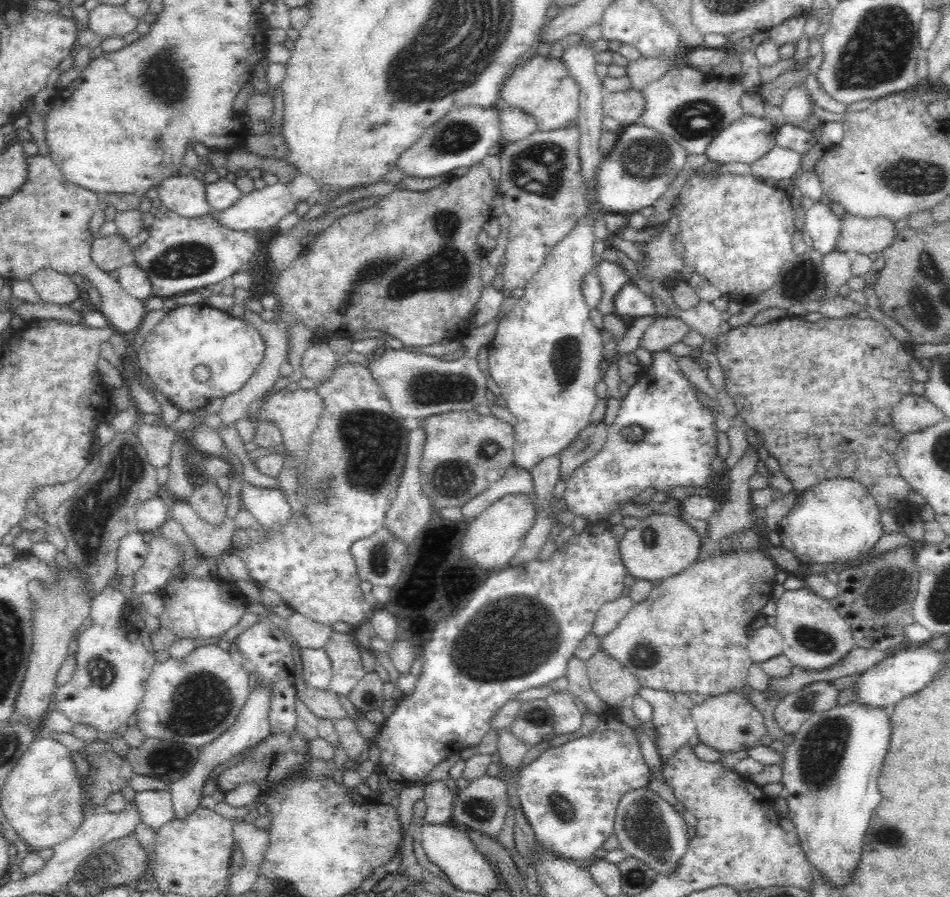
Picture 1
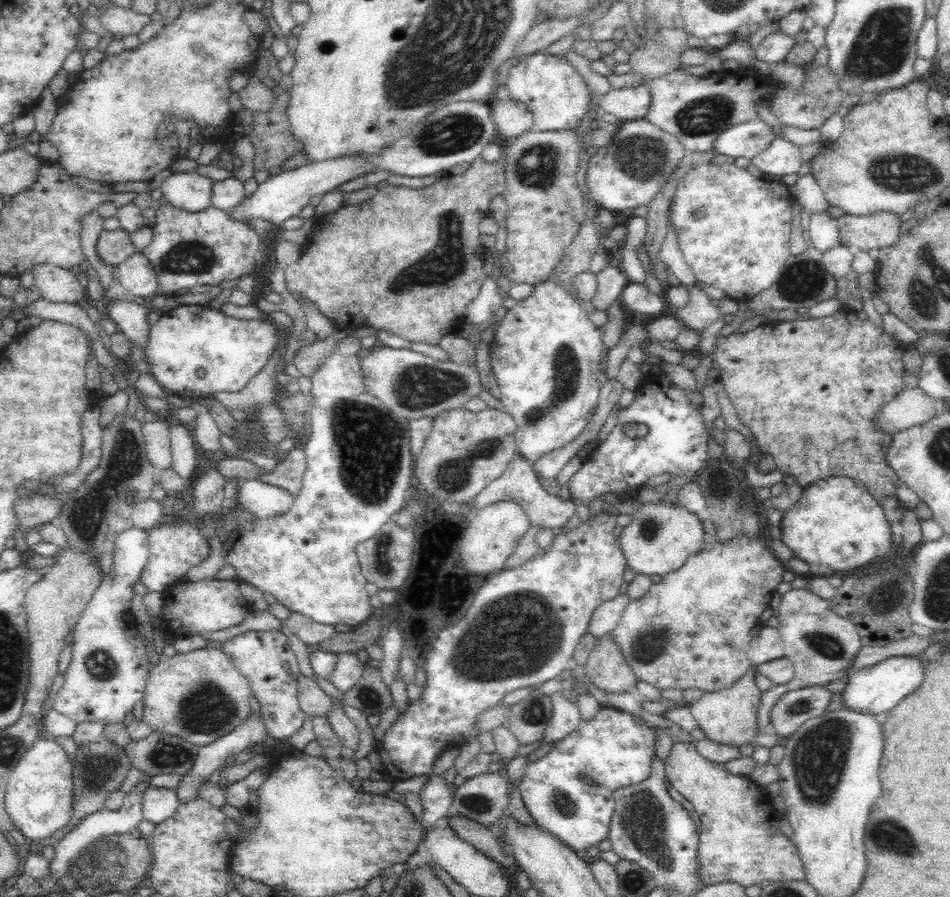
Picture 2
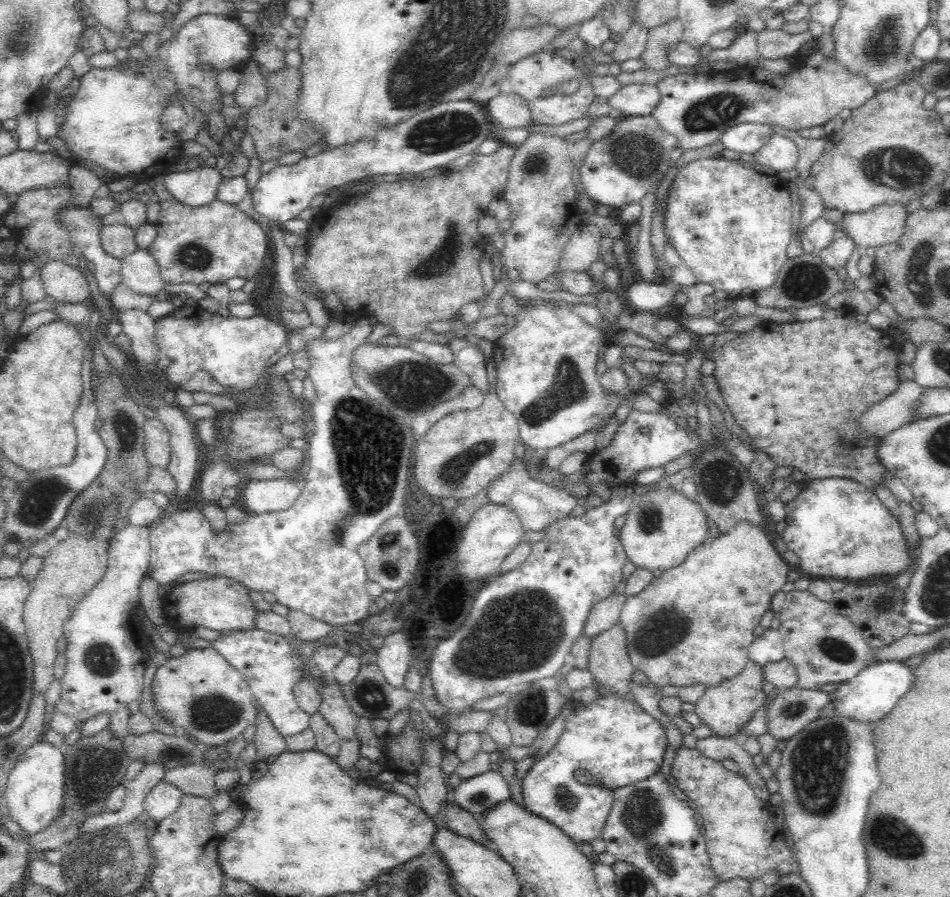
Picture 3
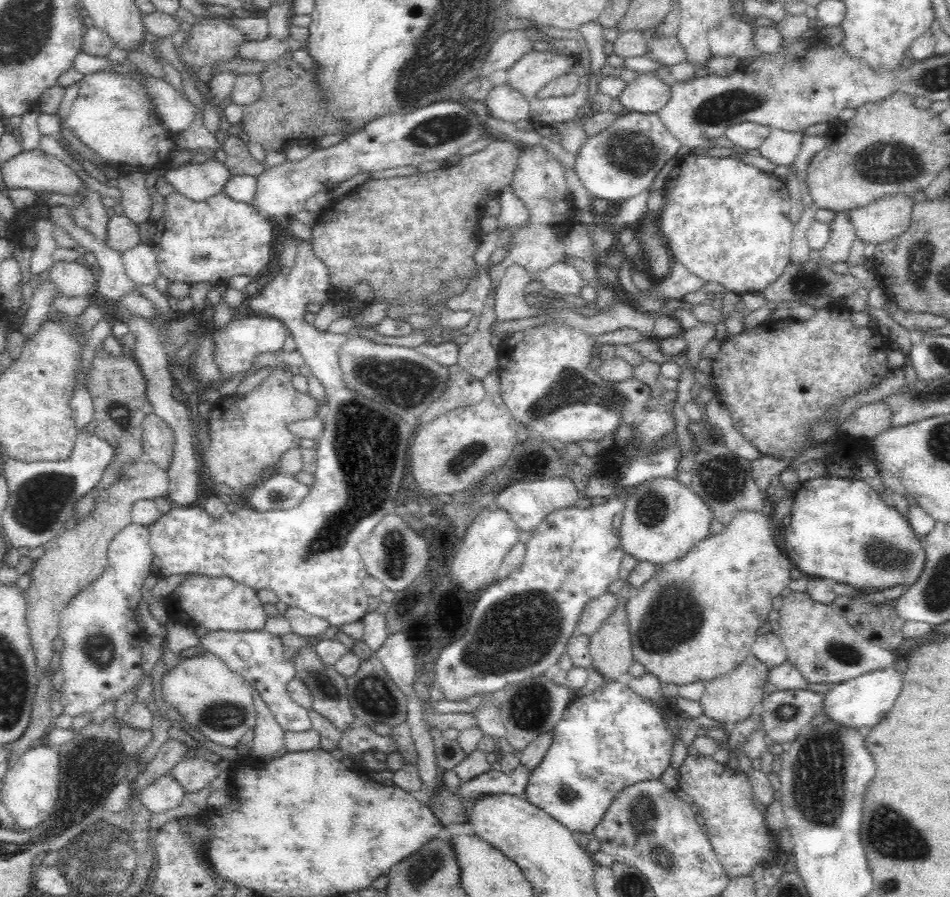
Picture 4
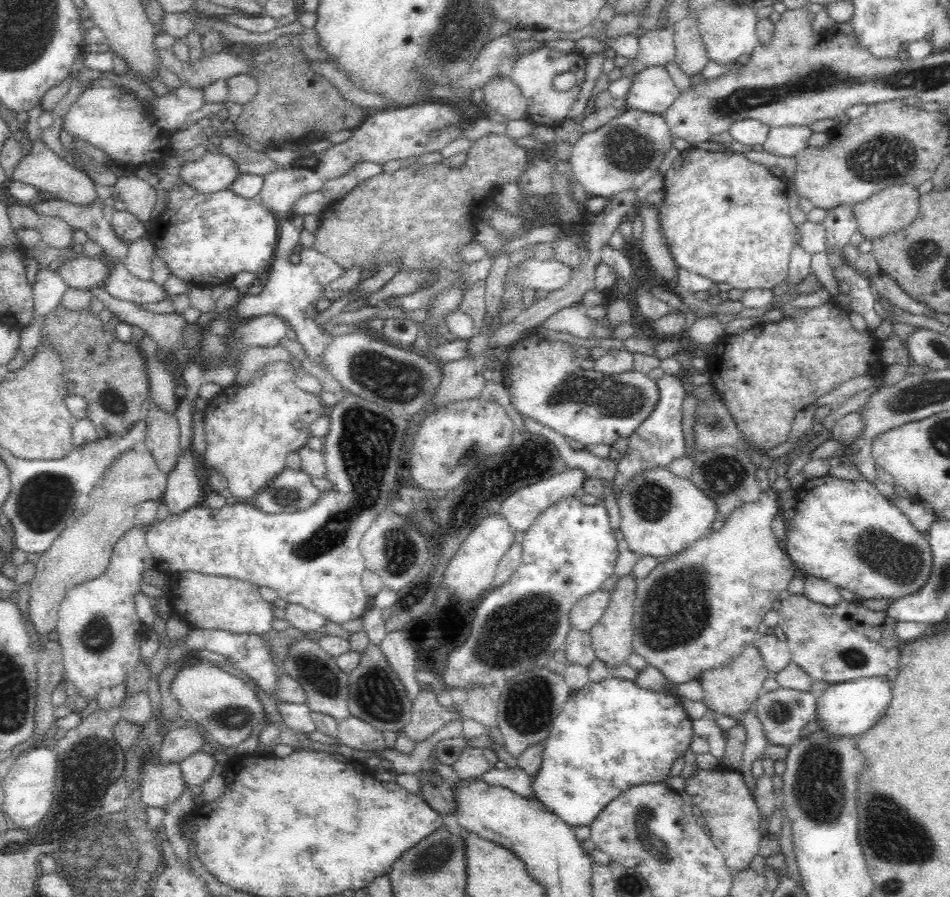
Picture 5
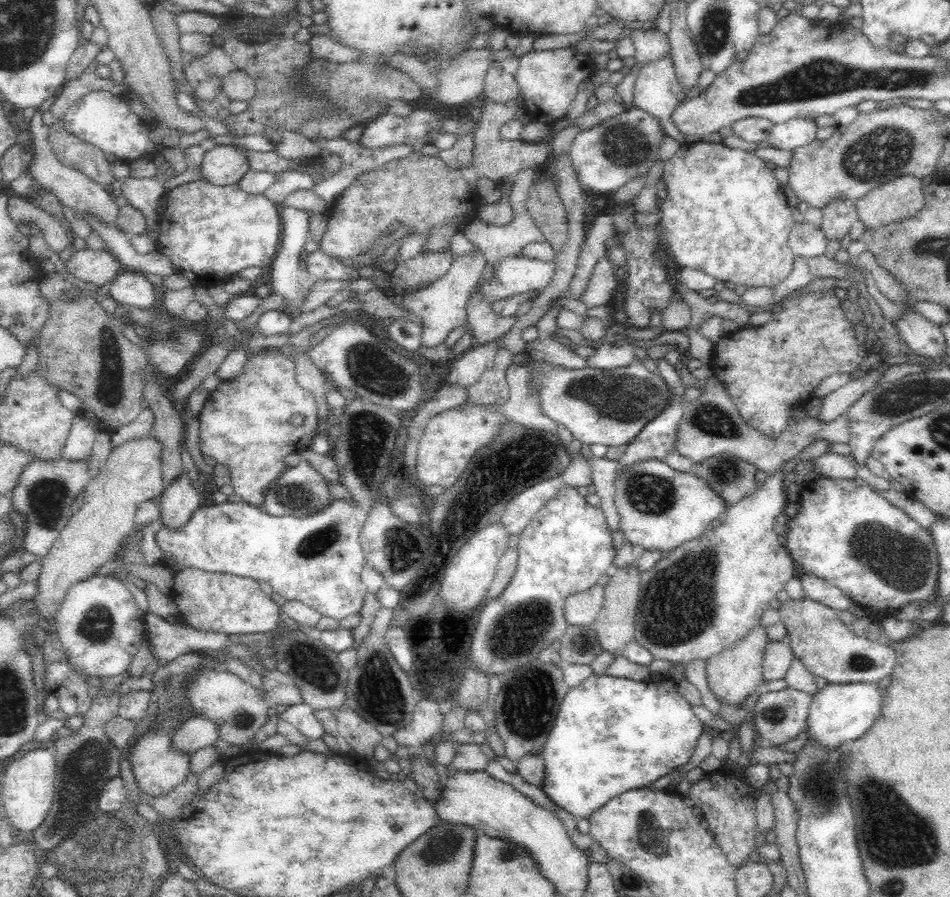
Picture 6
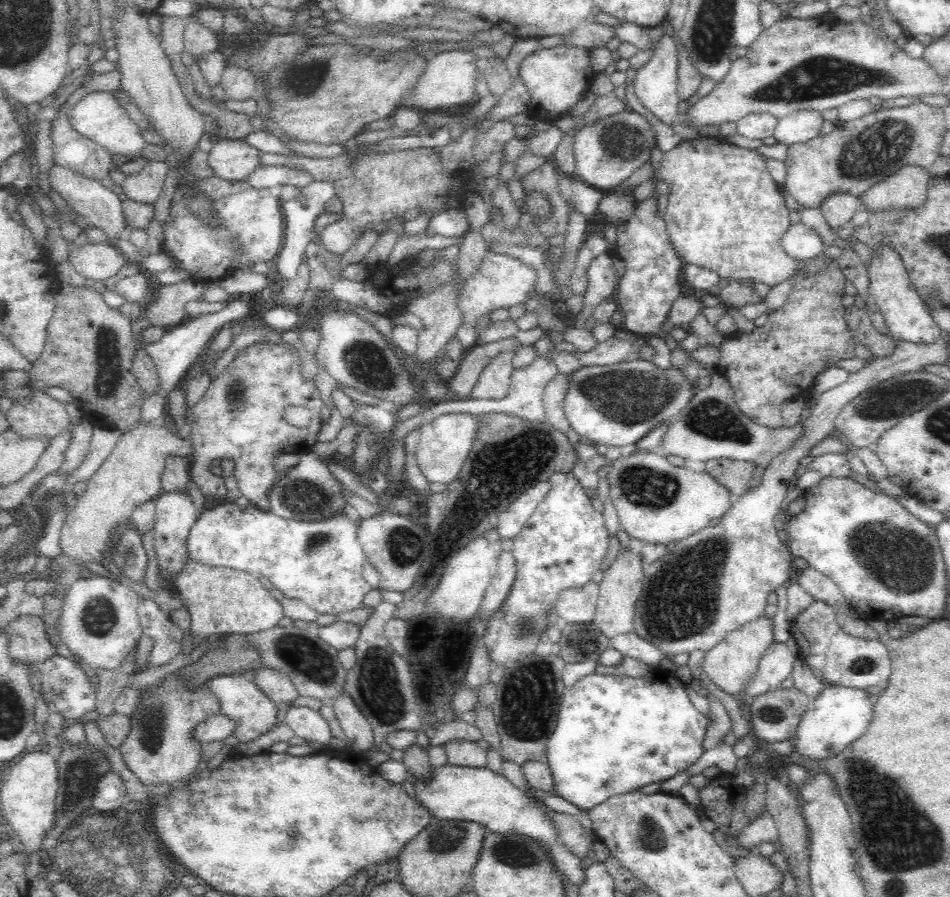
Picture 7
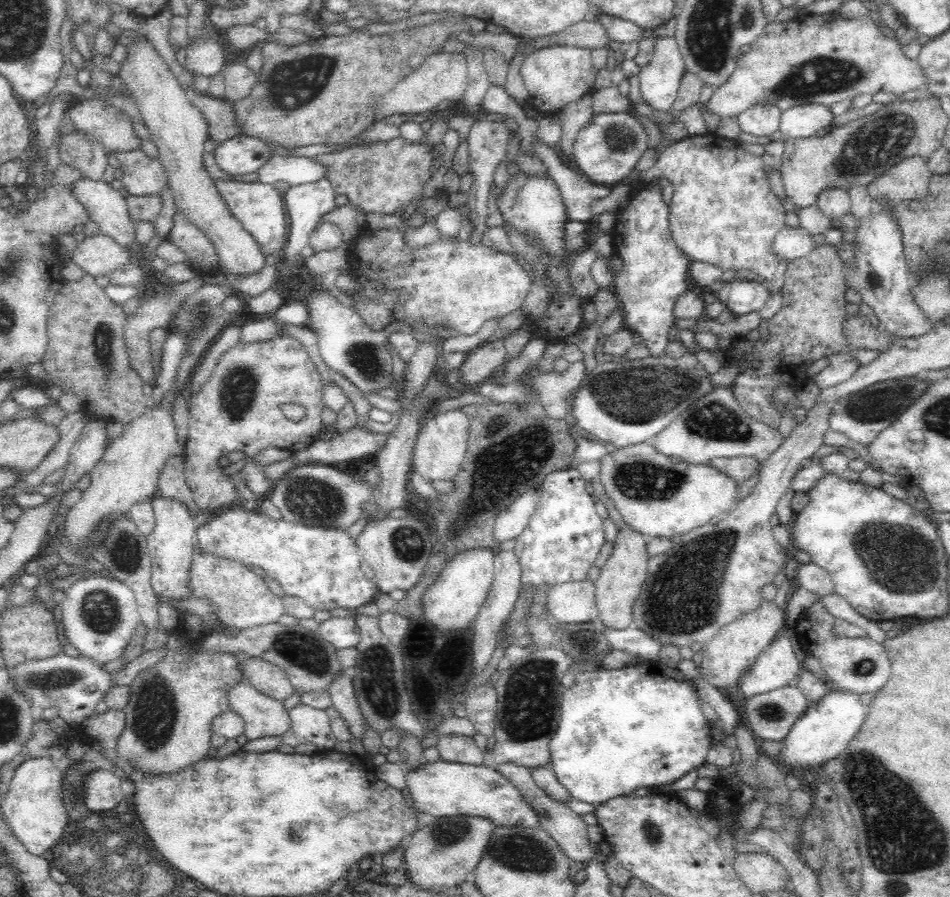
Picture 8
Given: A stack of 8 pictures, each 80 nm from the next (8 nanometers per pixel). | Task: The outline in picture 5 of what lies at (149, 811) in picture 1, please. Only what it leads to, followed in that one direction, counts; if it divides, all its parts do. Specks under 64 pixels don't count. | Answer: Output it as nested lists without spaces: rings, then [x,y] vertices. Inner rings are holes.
[[[158,757],[148,758],[141,777],[141,799],[146,808],[170,806],[179,800],[185,788],[178,763],[158,765]]]

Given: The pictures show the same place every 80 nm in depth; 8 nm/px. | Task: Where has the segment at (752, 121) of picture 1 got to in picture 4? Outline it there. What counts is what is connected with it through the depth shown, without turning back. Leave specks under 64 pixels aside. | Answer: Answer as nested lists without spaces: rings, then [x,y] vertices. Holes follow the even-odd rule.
[[[740,122],[730,125],[724,131],[723,136],[728,139],[738,152],[745,152],[751,149],[759,149],[770,136],[771,127],[755,122]]]

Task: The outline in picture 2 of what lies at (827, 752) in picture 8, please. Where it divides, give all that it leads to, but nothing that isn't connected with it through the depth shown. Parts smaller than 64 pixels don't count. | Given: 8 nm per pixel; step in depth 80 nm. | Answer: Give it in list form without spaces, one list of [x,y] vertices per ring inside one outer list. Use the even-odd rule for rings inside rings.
[[[918,654],[892,656],[872,666],[857,670],[847,677],[846,689],[841,692],[845,706],[868,714],[877,715],[880,712],[890,712],[898,702],[921,687],[925,677],[925,666],[928,662],[928,660],[919,657]]]

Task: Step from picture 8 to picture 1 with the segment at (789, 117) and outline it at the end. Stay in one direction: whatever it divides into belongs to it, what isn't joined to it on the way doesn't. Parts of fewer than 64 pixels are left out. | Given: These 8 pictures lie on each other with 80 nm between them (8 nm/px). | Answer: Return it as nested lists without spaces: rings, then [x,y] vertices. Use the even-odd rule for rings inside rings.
[[[775,146],[774,150],[750,165],[750,172],[756,180],[777,183],[784,178],[794,176],[802,164],[800,156],[794,150],[785,150],[780,146]]]

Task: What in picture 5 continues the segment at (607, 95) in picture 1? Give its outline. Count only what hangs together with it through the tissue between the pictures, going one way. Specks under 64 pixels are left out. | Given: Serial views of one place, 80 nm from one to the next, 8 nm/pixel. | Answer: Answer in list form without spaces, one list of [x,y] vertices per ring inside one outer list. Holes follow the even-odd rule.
[[[652,65],[634,75],[624,101],[628,109],[662,115],[678,92],[666,69]]]

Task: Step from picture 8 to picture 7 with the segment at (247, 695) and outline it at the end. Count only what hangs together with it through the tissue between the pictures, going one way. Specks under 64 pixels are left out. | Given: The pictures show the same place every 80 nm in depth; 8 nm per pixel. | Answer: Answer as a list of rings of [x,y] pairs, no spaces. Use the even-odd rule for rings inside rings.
[[[219,674],[206,680],[204,685],[210,693],[214,693],[214,699],[218,701],[216,714],[234,721],[234,730],[230,732],[230,736],[238,739],[238,742],[252,741],[276,726],[274,722],[276,722],[277,705],[250,678],[240,674]]]

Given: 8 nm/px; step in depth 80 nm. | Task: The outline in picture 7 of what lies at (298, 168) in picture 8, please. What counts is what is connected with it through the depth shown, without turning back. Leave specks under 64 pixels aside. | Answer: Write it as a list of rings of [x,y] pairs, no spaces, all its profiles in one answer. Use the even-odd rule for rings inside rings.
[[[286,165],[258,166],[254,172],[245,178],[246,183],[256,189],[271,189],[275,191],[281,185],[306,186],[312,182],[308,171],[292,169]]]

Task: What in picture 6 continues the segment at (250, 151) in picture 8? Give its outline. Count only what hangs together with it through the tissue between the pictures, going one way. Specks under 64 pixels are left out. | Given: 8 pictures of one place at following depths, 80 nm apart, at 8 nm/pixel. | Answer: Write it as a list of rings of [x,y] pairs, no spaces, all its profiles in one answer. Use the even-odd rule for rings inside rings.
[[[221,144],[213,150],[208,150],[199,166],[201,179],[214,186],[233,185],[240,180],[248,167],[248,159],[232,145]]]

